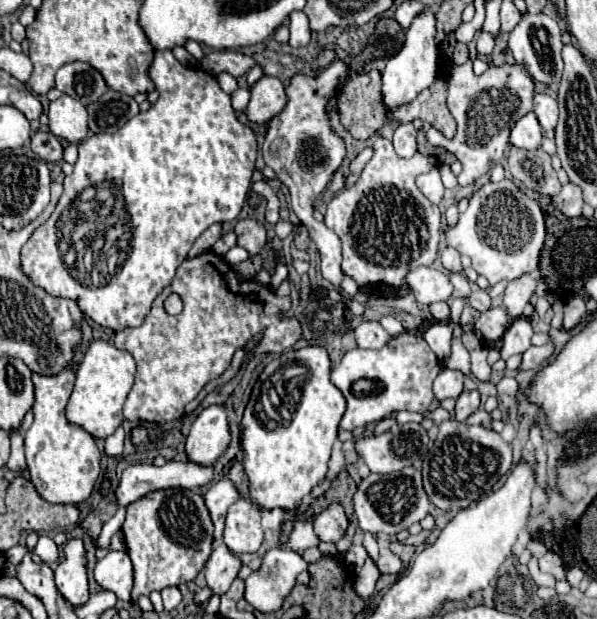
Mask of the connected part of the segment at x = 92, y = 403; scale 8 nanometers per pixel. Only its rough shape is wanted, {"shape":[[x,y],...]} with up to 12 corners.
{"shape":[[92,339],[68,421],[106,439],[124,419],[136,363]]}

